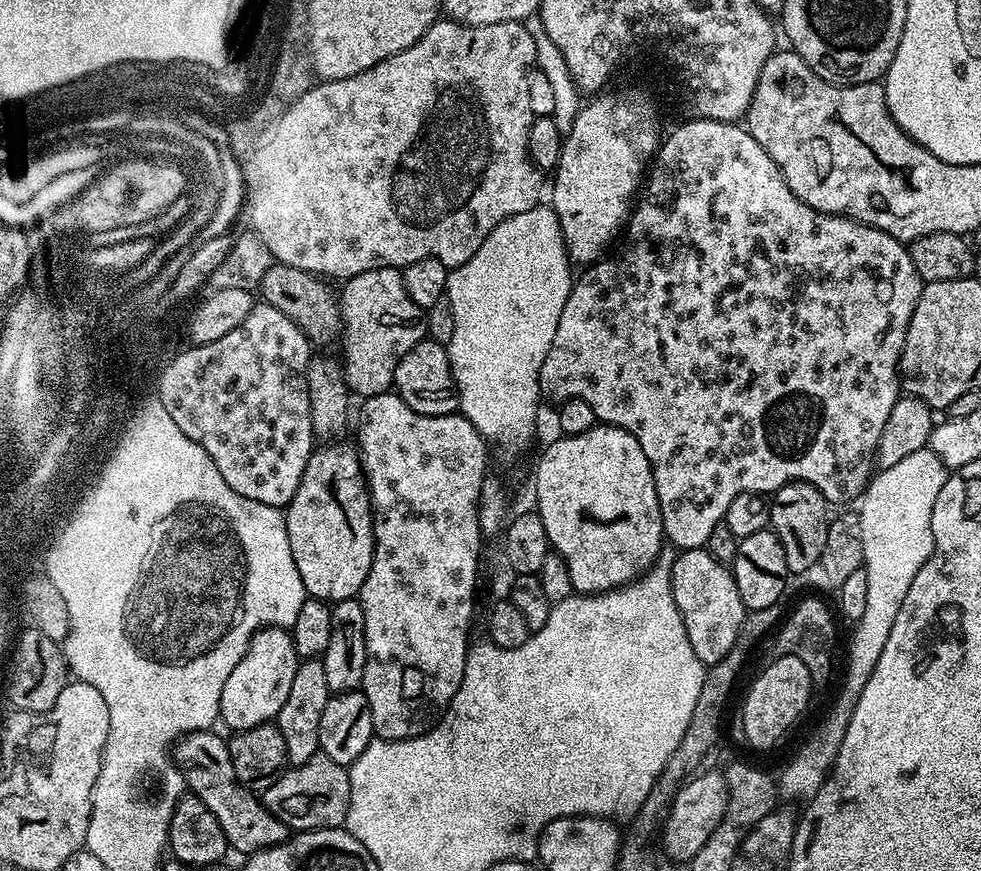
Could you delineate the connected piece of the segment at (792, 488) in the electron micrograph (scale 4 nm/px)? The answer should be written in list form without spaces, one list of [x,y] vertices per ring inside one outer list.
[[[793,482],[783,484],[770,496],[770,528],[782,542],[786,550],[786,566],[789,573],[803,574],[818,562],[826,545],[827,530],[830,523],[830,505],[822,493],[812,484]]]

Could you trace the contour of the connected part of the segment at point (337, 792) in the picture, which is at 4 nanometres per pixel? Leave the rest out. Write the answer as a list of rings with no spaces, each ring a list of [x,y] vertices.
[[[317,754],[310,762],[289,767],[275,777],[271,786],[263,789],[262,803],[292,830],[341,827],[350,806],[348,768]]]

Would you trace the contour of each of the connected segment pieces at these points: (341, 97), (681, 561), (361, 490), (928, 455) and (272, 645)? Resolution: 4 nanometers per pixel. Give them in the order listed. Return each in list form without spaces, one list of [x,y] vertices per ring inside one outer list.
[[[440,18],[429,28],[428,33],[421,40],[414,42],[414,46],[410,46],[406,50],[402,50],[398,54],[394,54],[390,58],[378,62],[378,66],[370,66],[370,70],[362,70],[362,74],[354,74],[350,78],[313,83],[307,99],[300,100],[295,108],[292,108],[291,112],[288,112],[287,115],[280,119],[280,124],[276,124],[276,132],[273,133],[273,136],[267,136],[268,140],[261,140],[264,143],[264,148],[260,148],[260,152],[256,152],[256,156],[251,156],[252,164],[248,164],[248,187],[251,189],[251,197],[246,201],[246,218],[248,214],[250,228],[257,232],[266,246],[269,247],[273,261],[285,264],[286,266],[294,266],[298,270],[315,272],[321,278],[333,278],[332,276],[337,276],[337,281],[340,282],[363,272],[378,270],[379,268],[398,268],[403,270],[407,264],[413,264],[427,256],[436,257],[437,260],[441,260],[451,270],[462,266],[476,253],[478,246],[482,246],[482,242],[486,242],[486,238],[490,234],[490,230],[494,230],[494,226],[498,226],[502,221],[514,214],[537,207],[541,203],[540,176],[542,176],[542,172],[541,169],[533,164],[528,156],[528,139],[530,138],[530,126],[534,119],[530,108],[530,73],[537,63],[536,43],[538,40],[536,36],[532,37],[524,27],[523,23],[516,23],[514,21],[502,21],[494,25],[468,25],[459,23],[451,18]]]
[[[706,547],[685,548],[672,561],[672,593],[694,654],[706,666],[724,658],[738,638],[746,613],[731,567],[716,560]]]
[[[328,442],[313,451],[298,482],[298,490],[284,512],[290,554],[294,554],[294,566],[298,566],[298,574],[302,574],[304,591],[311,599],[325,602],[359,597],[366,574],[370,574],[370,562],[374,554],[372,498],[368,495],[368,482],[364,479],[359,451],[353,445],[351,448],[344,443]]]
[[[928,448],[918,450],[914,454],[910,454],[910,458],[902,458],[902,462],[894,462],[894,466],[889,468],[880,468],[868,481],[868,487],[864,490],[864,495],[859,497],[858,505],[860,504],[860,512],[858,511],[859,528],[861,534],[862,550],[864,551],[863,569],[866,575],[866,582],[869,586],[869,592],[866,594],[866,611],[862,613],[862,618],[855,621],[854,628],[856,633],[852,636],[852,641],[848,644],[848,673],[844,676],[844,689],[841,690],[840,696],[836,696],[834,703],[840,707],[840,710],[848,708],[851,711],[853,706],[858,702],[858,698],[862,694],[862,690],[866,686],[866,682],[870,678],[870,674],[874,670],[874,666],[878,666],[878,658],[882,658],[882,650],[886,646],[886,638],[890,638],[890,630],[894,627],[894,618],[898,618],[898,610],[902,610],[902,598],[906,598],[906,590],[910,590],[910,582],[914,582],[914,578],[918,574],[918,570],[922,570],[922,566],[930,558],[932,548],[934,547],[934,534],[930,526],[930,518],[934,510],[934,502],[938,498],[938,494],[942,490],[942,486],[948,481],[950,472],[944,467],[943,462]]]
[[[259,628],[252,635],[242,662],[230,670],[226,686],[220,691],[220,720],[233,733],[245,732],[259,724],[275,721],[290,694],[296,667],[301,657],[296,655],[292,633],[287,628]]]

